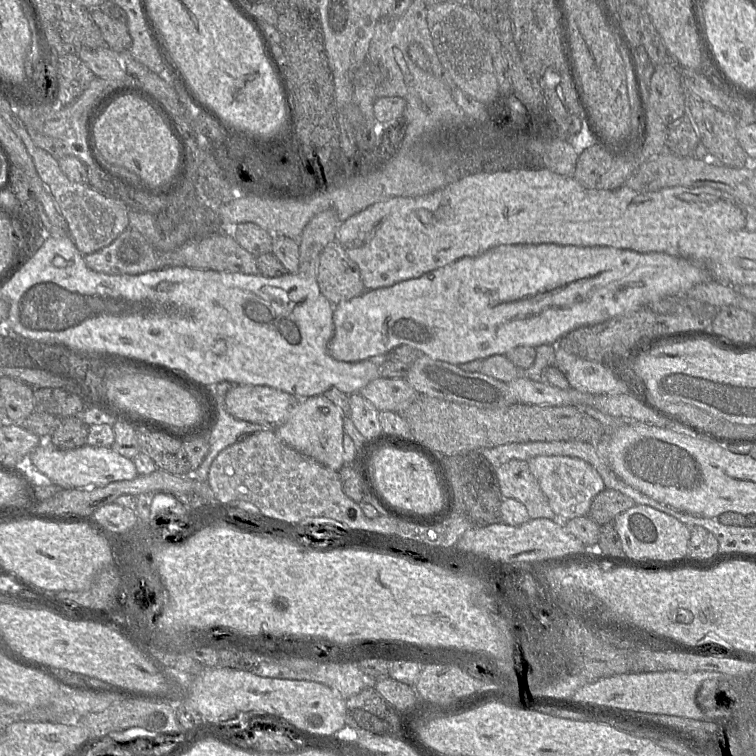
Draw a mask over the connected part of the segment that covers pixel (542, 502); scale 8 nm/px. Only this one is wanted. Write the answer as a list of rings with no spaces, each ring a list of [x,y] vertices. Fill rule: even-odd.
[[[512,459],[496,468],[503,498],[513,498],[528,510],[530,519],[556,519],[548,498],[529,469],[528,461]]]

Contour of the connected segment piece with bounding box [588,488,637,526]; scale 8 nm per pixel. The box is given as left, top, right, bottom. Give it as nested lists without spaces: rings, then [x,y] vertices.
[[[605,488],[593,499],[588,516],[601,526],[635,505],[635,501],[623,493]]]

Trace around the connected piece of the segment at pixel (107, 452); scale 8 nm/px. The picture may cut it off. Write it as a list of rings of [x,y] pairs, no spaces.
[[[44,442],[29,455],[34,466],[61,489],[103,487],[116,481],[132,480],[138,473],[133,460],[114,451],[111,447],[84,445],[61,450]]]

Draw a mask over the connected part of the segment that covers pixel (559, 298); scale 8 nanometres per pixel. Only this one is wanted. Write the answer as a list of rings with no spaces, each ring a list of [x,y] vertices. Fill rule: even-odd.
[[[550,243],[499,245],[478,256],[463,257],[419,278],[405,280],[389,287],[365,290],[355,298],[334,305],[334,333],[328,343],[328,352],[335,360],[356,363],[382,356],[400,345],[408,345],[434,360],[459,365],[493,355],[506,355],[518,346],[556,345],[564,336],[575,329],[634,313],[665,296],[685,295],[694,286],[708,281],[711,281],[711,275],[702,266],[664,252],[638,252],[606,246],[556,245]]]

